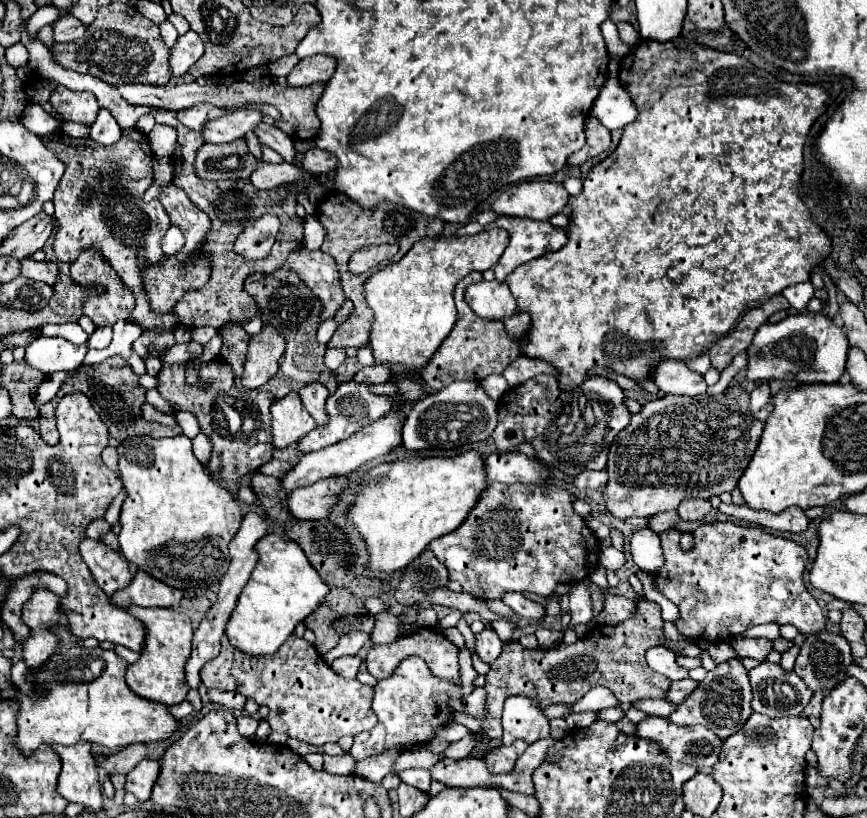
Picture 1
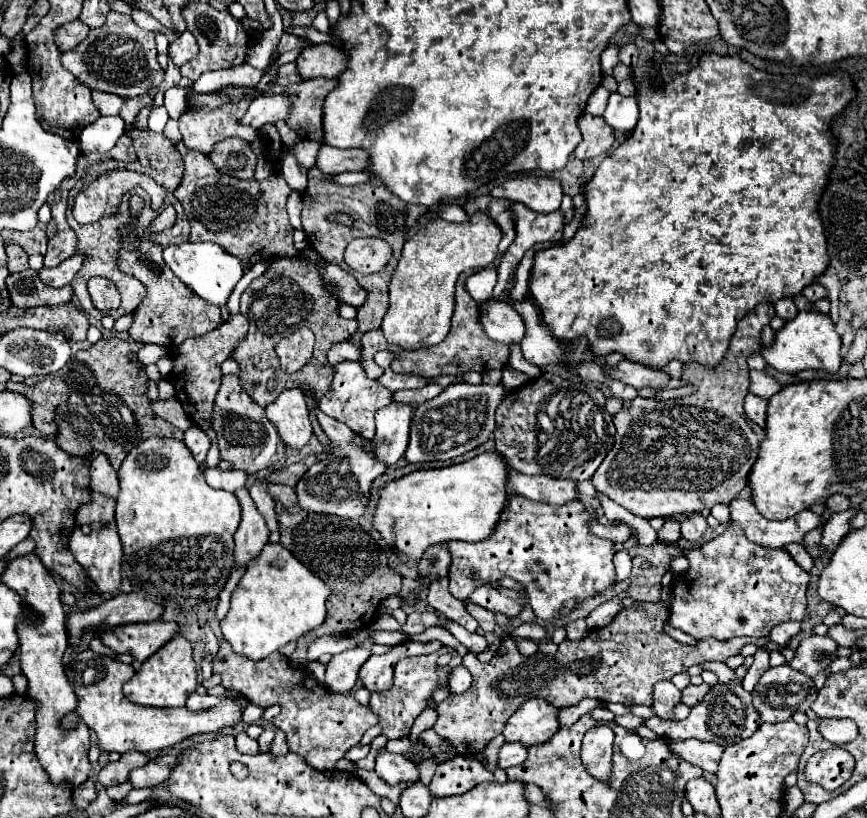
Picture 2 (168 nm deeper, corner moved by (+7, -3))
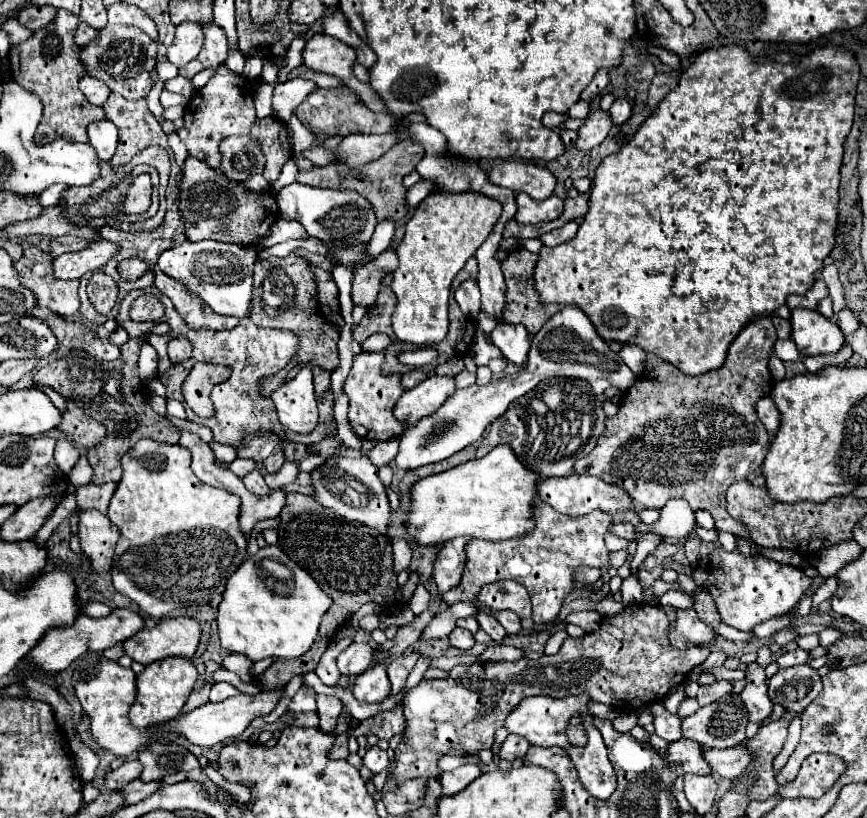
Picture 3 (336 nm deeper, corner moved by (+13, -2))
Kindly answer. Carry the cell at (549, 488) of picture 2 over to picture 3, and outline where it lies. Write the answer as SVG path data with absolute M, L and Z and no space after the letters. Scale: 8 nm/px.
M571 474L571 476L563 476L563 478L547 478L547 480L539 482L537 492L543 502L551 504L555 510L569 514L569 516L583 516L593 510L607 512L607 514L625 514L625 512L633 510L631 496L621 486L611 486L595 476Z

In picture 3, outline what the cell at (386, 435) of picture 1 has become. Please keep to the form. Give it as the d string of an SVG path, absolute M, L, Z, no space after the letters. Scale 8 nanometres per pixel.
M433 374L425 382L417 384L415 388L407 390L397 406L395 406L395 418L407 422L407 426L413 426L419 422L419 418L435 412L451 394L455 394L455 376L439 376Z

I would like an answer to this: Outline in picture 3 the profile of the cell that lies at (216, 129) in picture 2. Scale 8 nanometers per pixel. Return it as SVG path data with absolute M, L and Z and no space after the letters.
M219 64L209 82L195 92L193 100L185 106L185 126L179 130L179 138L193 158L203 160L217 170L221 162L219 142L231 134L249 134L251 124L255 122L255 104L249 88L247 78L231 74L225 64Z

